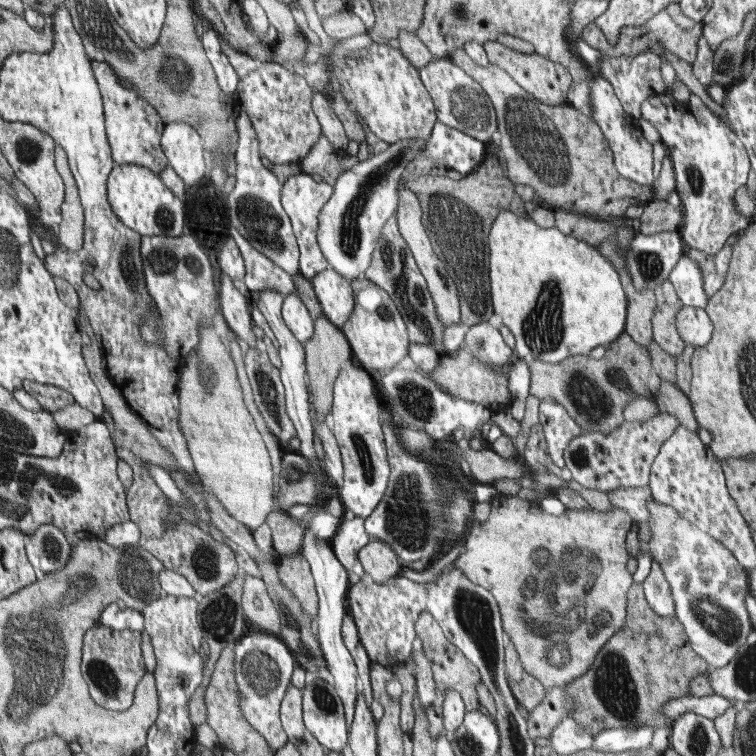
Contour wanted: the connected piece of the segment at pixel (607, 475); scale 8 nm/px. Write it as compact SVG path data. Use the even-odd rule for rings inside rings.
M659 412L656 416L640 422L625 421L610 434L601 432L582 432L564 448L565 467L572 477L584 488L600 490L620 490L640 488L649 484L652 464L657 458L662 443L675 431L679 422L675 416L667 412Z

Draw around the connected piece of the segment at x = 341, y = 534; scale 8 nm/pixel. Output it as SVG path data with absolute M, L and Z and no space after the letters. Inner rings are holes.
M346 515L342 517L341 525L331 538L331 547L342 566L350 570L350 574L362 577L365 570L359 559L359 550L371 540L372 537L365 529L364 518Z

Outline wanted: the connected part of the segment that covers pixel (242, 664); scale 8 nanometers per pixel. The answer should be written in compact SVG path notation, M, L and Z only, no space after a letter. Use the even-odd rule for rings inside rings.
M264 631L241 637L235 644L234 652L234 666L237 667L237 683L244 716L256 730L261 731L276 752L287 743L284 724L281 722L281 702L290 686L290 676L296 670L296 657L289 645L277 634Z

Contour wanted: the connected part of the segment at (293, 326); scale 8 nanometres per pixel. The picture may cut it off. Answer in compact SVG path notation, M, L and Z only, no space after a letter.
M290 293L285 296L281 315L286 327L300 344L306 344L314 336L316 332L315 320L297 293Z

